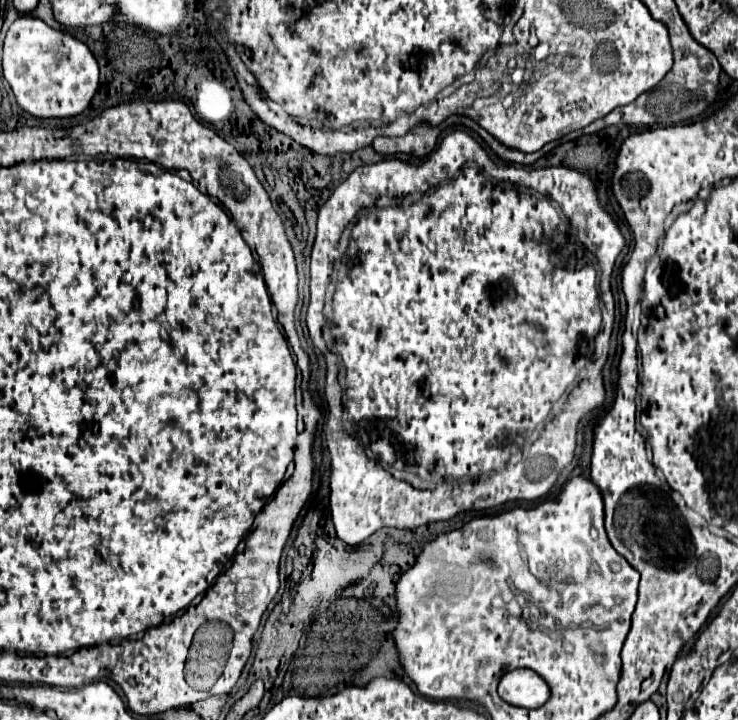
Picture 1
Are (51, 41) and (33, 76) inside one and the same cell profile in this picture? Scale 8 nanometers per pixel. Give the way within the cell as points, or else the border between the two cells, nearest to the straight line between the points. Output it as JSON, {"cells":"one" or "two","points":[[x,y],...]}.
{"cells":"one","points":[[50,56],[37,66]]}

